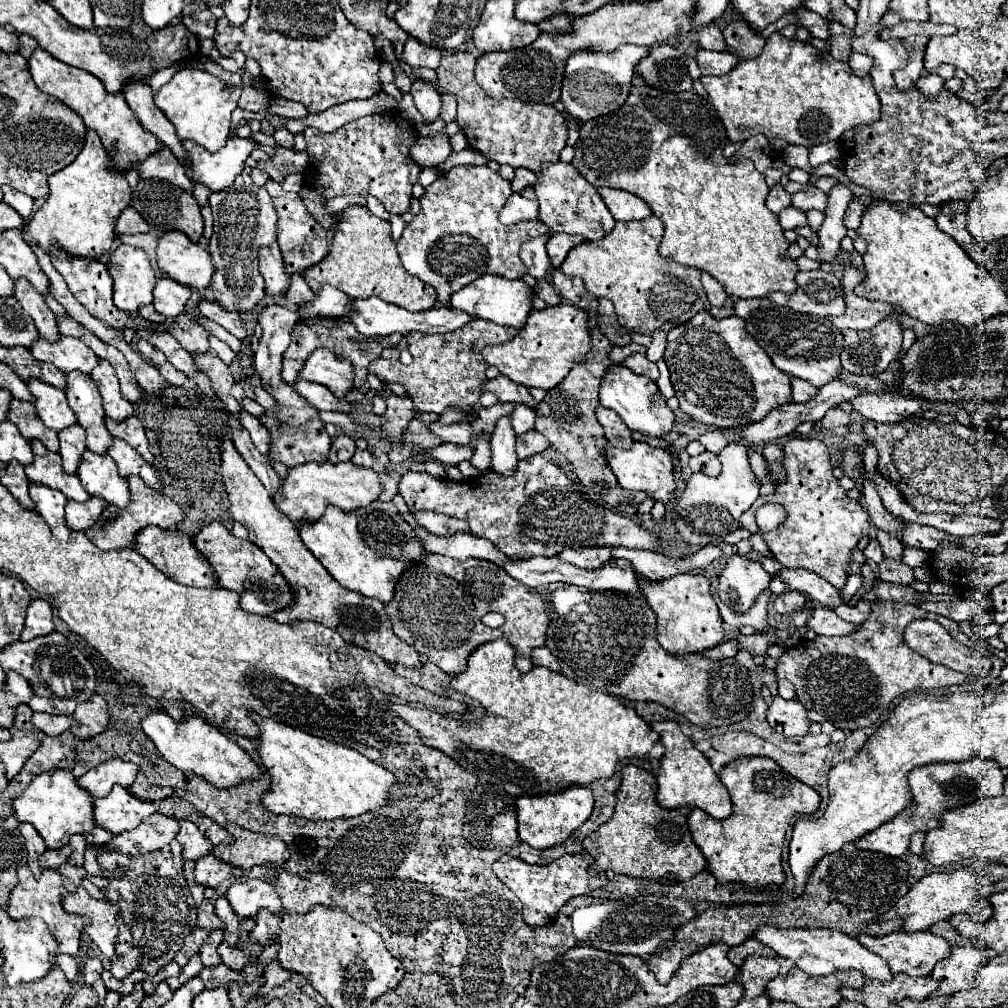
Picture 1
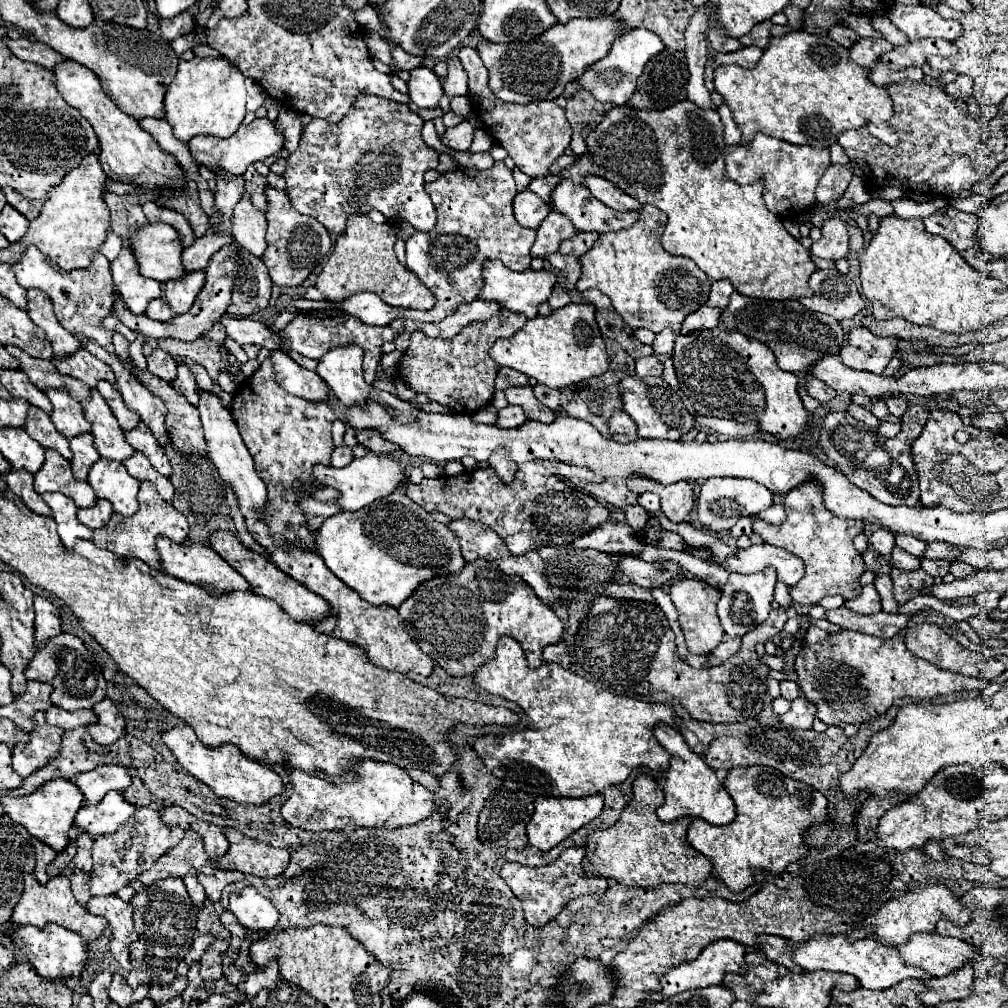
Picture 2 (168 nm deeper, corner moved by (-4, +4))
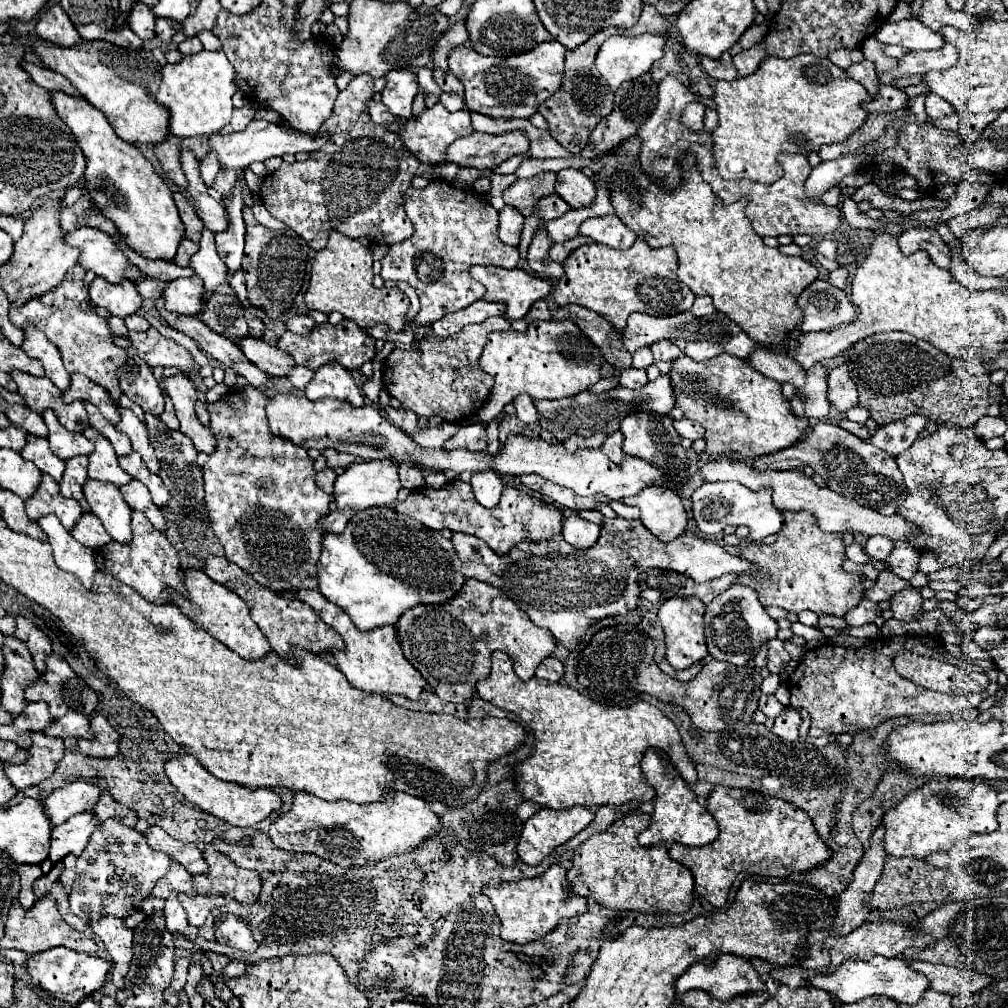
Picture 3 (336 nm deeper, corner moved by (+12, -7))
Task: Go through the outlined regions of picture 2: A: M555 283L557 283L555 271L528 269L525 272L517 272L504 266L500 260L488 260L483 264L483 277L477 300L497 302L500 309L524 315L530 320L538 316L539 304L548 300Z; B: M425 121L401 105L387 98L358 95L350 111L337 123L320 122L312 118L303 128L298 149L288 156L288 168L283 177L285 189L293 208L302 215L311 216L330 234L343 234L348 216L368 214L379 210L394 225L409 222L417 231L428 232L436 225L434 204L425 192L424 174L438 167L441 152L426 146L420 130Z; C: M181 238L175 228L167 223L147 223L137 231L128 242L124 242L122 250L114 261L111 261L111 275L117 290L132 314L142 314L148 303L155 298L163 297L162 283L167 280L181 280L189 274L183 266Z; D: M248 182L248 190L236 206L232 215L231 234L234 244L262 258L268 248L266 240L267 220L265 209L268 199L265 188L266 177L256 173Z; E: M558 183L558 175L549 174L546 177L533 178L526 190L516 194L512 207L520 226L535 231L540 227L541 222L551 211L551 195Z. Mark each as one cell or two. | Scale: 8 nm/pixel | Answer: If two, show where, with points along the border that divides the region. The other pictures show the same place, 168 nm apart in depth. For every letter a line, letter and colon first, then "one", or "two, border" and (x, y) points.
A: one
B: one
C: two, border (128, 242), (136, 264), (139, 267), (139, 272), (161, 283)
D: two, border (248, 190), (250, 202), (264, 213)
E: two, border (526, 189), (530, 189), (549, 204)

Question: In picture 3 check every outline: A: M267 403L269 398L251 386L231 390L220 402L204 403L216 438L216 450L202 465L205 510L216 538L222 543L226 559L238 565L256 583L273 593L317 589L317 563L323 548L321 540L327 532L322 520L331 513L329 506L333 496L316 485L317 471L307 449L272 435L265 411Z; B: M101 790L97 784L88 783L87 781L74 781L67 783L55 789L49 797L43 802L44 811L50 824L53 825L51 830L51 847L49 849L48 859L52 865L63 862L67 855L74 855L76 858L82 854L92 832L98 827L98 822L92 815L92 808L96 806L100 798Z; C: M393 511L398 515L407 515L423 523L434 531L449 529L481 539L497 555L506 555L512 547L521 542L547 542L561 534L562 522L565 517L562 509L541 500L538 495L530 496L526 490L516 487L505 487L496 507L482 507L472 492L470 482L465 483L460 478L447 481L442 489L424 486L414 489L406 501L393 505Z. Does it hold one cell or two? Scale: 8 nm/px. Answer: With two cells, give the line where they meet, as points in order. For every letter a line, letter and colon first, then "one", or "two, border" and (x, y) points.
A: one
B: two, border (90, 812), (86, 810), (74, 814), (53, 826)
C: one

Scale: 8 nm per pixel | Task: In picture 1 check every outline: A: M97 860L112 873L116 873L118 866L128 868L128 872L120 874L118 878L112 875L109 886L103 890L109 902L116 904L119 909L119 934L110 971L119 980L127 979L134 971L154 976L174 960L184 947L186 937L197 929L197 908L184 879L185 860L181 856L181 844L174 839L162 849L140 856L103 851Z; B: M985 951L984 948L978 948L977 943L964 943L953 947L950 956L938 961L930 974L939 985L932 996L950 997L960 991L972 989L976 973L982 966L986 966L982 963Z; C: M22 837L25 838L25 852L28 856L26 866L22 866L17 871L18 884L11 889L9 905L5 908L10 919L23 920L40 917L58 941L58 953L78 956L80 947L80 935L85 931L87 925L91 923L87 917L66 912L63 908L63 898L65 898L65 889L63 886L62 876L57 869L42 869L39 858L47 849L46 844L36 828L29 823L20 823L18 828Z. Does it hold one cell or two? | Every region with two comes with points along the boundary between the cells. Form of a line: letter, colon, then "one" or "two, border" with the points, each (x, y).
A: one
B: one
C: two, border (27, 865), (36, 878), (39, 877), (43, 869)

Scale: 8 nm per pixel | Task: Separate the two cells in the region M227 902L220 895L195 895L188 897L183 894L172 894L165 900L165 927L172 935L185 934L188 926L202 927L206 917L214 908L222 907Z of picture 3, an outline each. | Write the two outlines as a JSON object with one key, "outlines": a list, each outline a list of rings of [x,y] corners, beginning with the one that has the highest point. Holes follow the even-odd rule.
{"outlines":[[[[172,894],[165,900],[164,920],[165,927],[172,935],[185,934],[190,925],[187,921],[187,914],[178,901],[177,894]]],[[[177,894],[178,901],[185,909],[187,914],[187,921],[191,926],[202,927],[206,921],[206,917],[214,908],[222,907],[226,904],[227,899],[220,895],[206,896],[195,895],[195,897],[188,897],[188,895]]]]}

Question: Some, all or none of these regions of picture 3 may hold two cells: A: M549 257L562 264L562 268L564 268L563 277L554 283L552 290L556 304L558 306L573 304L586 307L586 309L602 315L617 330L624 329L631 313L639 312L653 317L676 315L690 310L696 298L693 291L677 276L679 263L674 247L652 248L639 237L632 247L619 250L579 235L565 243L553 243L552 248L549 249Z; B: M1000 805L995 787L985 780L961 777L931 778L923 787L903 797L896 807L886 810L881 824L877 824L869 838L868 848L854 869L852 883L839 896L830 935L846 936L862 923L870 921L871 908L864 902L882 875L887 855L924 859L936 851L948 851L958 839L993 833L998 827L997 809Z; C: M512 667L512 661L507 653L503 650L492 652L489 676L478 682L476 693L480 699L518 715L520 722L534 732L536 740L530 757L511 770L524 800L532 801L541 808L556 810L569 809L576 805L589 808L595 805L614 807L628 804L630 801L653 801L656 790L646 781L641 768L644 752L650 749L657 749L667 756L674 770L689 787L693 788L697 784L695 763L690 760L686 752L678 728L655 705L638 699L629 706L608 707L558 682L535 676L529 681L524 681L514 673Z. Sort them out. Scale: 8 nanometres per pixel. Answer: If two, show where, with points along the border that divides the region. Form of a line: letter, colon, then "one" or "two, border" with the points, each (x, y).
A: two, border (593, 242), (578, 246), (562, 264)
B: two, border (881, 824), (884, 828), (883, 849), (887, 854)
C: one

